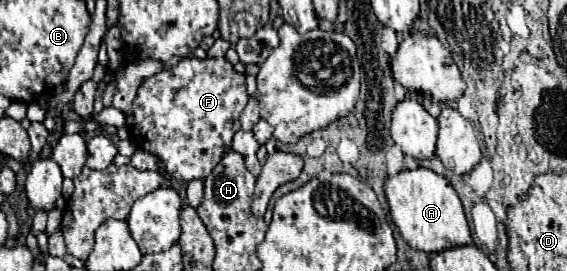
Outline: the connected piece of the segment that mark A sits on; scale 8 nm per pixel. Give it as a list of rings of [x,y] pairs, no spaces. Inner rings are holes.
[[[423,167],[401,171],[385,181],[385,195],[391,207],[391,219],[411,249],[433,255],[451,247],[473,245],[461,199],[449,181],[435,171]]]

